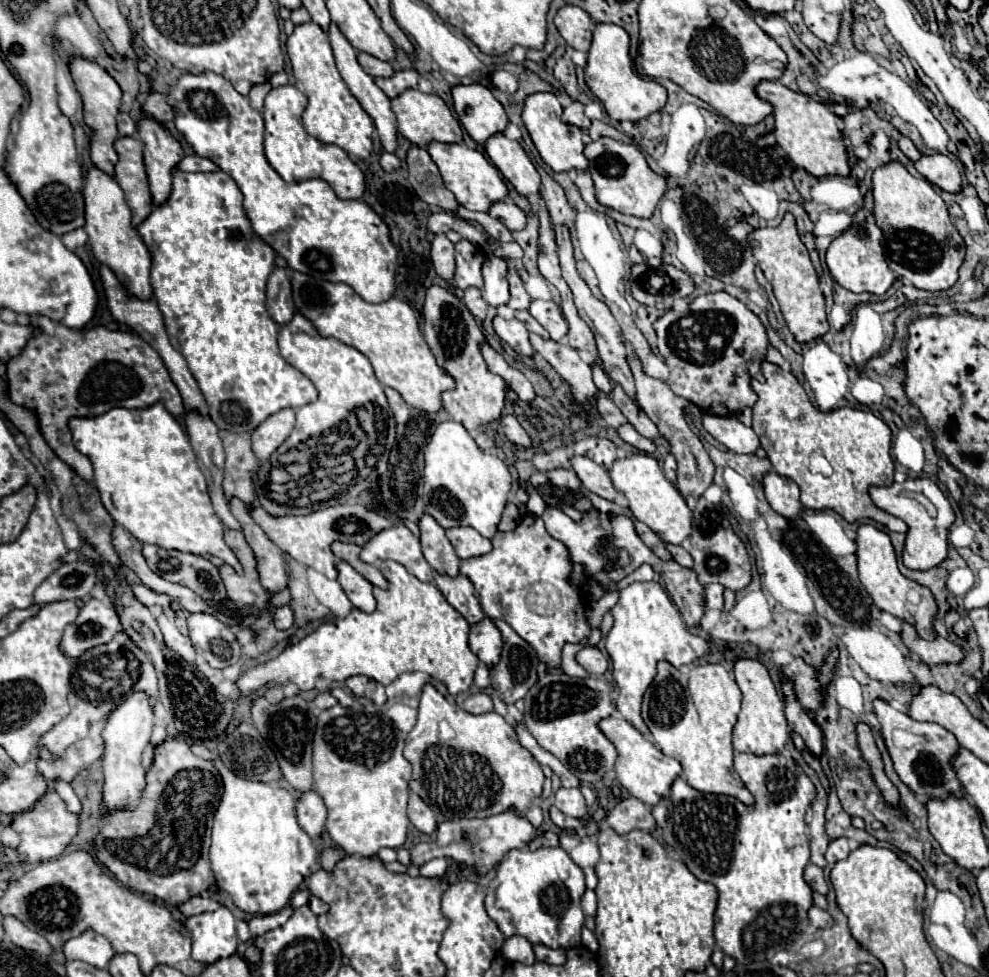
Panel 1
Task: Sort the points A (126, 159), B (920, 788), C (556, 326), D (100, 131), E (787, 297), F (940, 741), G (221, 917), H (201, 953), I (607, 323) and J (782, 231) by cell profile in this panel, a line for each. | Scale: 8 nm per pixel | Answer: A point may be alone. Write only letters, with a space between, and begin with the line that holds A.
A
B F
C
D
E J
G H
I

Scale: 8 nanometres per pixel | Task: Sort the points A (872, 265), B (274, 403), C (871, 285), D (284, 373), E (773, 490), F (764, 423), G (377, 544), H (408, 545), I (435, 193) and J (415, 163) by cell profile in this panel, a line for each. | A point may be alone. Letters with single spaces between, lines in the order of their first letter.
A C
B D
E
F
G H
I J

